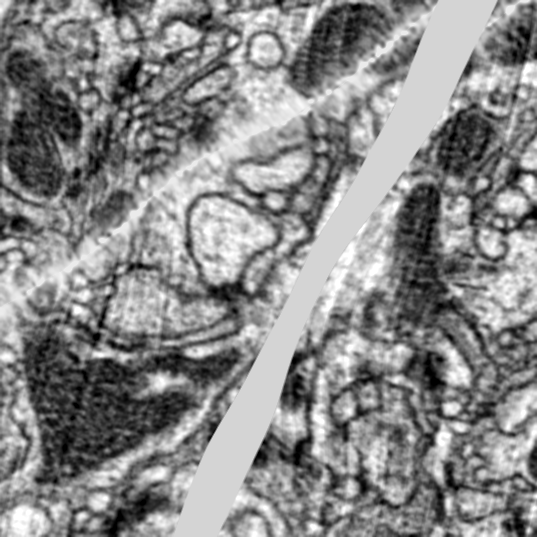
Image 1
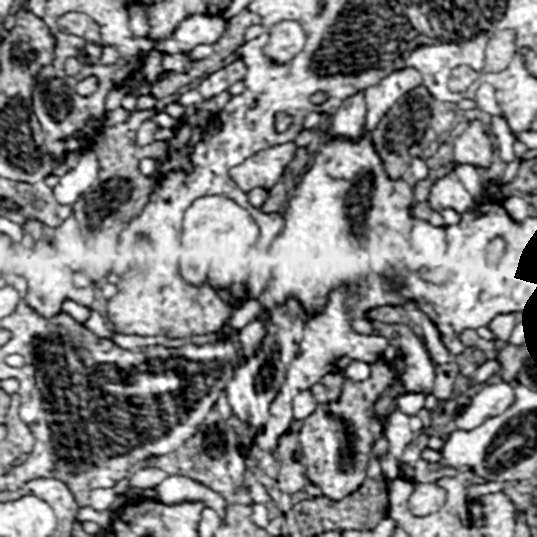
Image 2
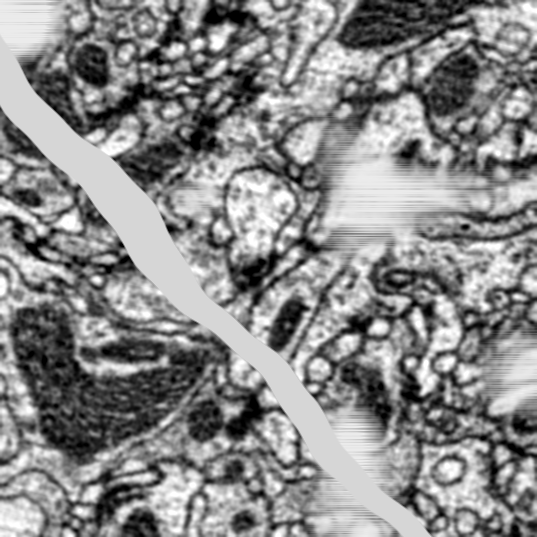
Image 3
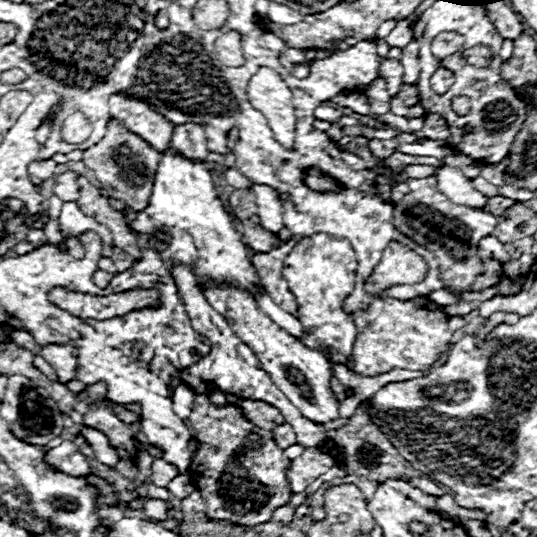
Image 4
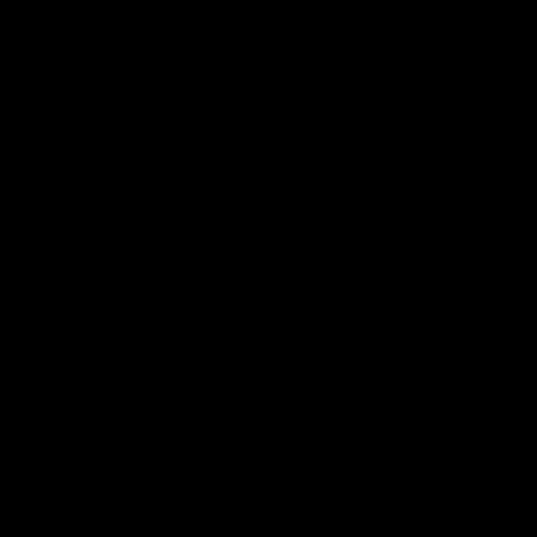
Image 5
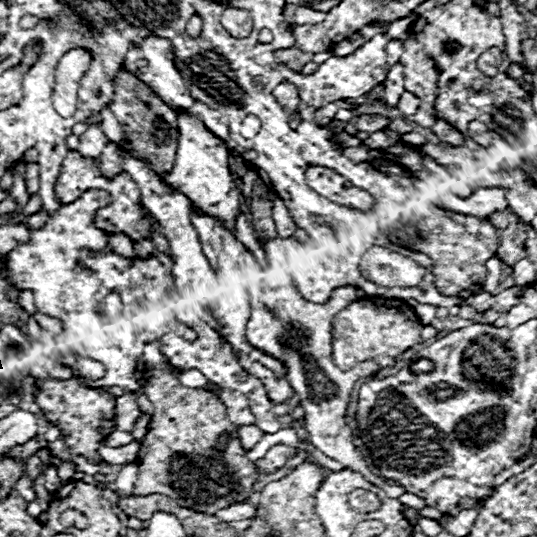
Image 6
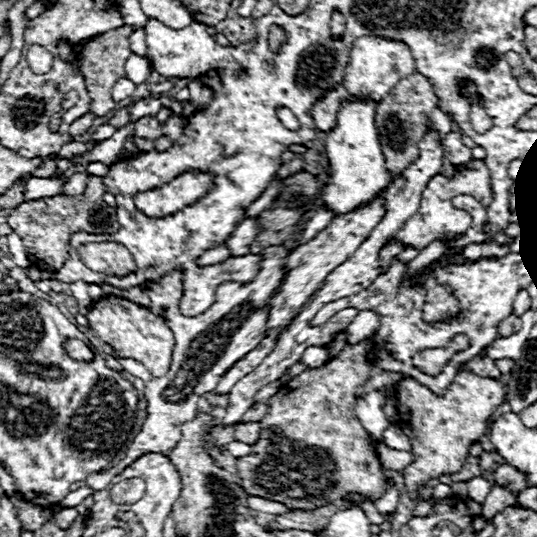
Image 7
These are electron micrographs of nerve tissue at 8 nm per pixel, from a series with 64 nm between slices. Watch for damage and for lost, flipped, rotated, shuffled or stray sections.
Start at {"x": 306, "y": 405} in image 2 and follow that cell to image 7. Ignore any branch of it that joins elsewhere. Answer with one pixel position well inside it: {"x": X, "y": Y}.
{"x": 246, "y": 432}

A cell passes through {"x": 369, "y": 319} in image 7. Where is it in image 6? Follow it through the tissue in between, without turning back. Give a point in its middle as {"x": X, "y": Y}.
{"x": 152, "y": 354}

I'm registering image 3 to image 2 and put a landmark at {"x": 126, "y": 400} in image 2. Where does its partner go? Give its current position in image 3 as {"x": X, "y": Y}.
{"x": 115, "y": 388}

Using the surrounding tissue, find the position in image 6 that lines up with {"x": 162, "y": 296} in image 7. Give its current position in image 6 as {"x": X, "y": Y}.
{"x": 338, "y": 286}

